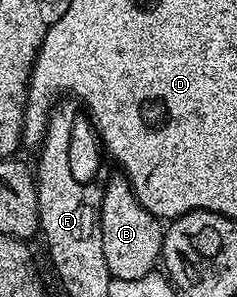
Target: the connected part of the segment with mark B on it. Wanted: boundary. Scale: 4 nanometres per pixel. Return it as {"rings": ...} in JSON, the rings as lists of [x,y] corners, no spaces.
{"rings":[[[124,173],[104,183],[101,192],[101,227],[103,228],[103,257],[107,260],[110,279],[139,280],[143,276],[154,273],[163,248],[162,219],[156,218],[135,196],[129,179]]]}

